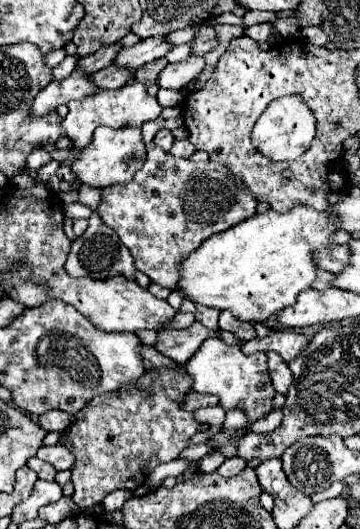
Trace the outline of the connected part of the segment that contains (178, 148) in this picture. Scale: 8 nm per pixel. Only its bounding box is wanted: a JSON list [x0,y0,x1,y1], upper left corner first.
[169,139,195,159]

